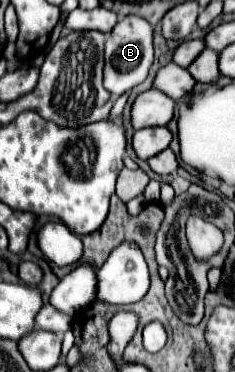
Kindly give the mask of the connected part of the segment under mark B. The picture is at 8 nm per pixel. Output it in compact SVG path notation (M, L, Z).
M127 16L117 22L117 26L107 34L105 42L105 66L103 66L103 86L113 98L131 92L133 86L147 78L153 64L153 28L147 20L137 16Z

